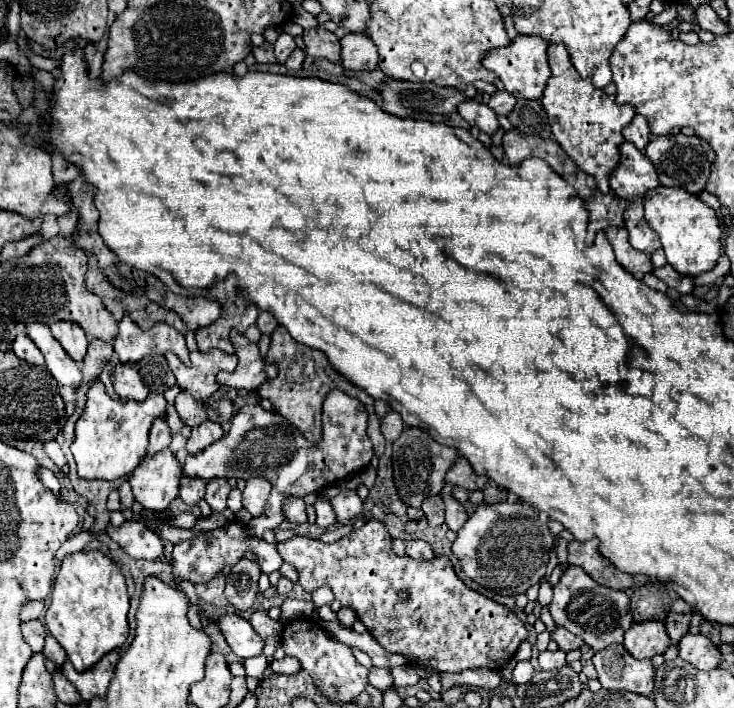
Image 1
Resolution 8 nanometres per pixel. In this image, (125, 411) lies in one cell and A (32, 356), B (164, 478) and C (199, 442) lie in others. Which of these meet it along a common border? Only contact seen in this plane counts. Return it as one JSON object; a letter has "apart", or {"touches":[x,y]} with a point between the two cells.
{"A":"apart","B":{"touches":[137,465]},"C":"apart"}

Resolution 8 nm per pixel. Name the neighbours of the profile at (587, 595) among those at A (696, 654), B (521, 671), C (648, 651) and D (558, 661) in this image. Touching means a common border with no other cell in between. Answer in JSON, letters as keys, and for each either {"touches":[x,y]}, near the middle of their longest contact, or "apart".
{"A":"apart","B":"apart","C":{"touches":[625,632]},"D":"apart"}

